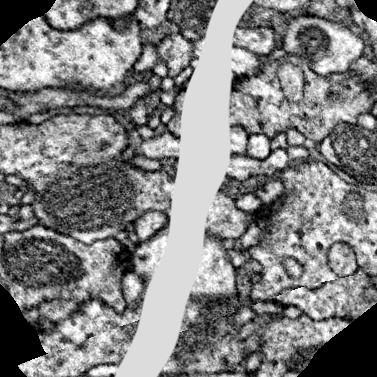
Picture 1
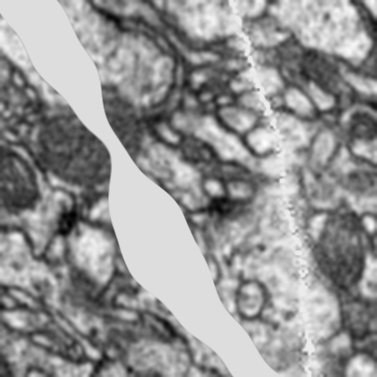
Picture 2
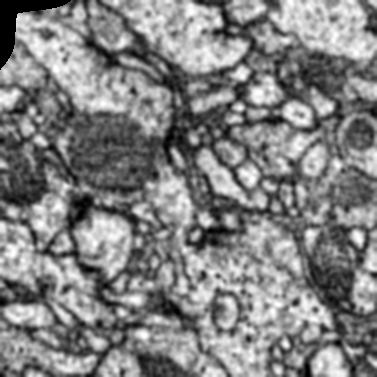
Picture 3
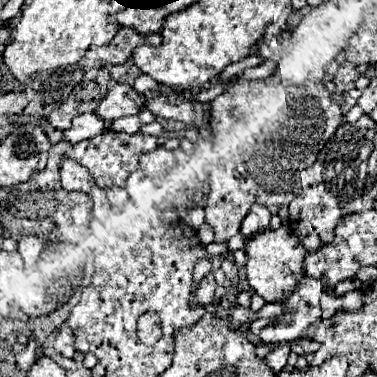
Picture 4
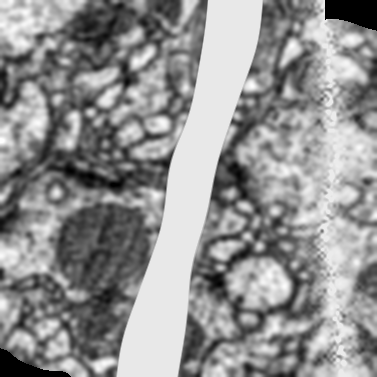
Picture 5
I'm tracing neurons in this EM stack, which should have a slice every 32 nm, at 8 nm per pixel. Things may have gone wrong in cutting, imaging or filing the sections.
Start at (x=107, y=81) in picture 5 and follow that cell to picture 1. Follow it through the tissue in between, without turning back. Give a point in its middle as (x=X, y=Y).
(x=173, y=49)

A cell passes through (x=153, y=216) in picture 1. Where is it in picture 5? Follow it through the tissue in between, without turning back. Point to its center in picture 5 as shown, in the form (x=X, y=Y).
(x=223, y=251)

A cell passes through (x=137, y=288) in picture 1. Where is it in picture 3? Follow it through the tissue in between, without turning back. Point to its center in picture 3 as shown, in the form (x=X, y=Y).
(x=63, y=245)

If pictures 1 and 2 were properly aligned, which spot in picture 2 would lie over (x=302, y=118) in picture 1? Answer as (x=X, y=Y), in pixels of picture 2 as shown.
(x=315, y=176)

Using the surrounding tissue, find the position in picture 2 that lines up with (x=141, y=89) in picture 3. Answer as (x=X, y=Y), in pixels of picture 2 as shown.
(x=145, y=58)

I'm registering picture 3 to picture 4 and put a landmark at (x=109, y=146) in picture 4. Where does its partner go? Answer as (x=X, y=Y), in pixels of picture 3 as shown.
(x=275, y=136)

